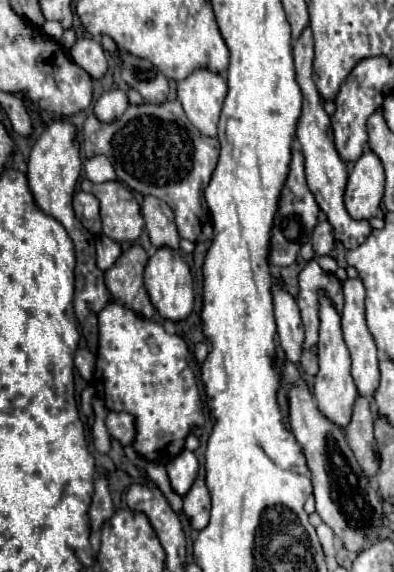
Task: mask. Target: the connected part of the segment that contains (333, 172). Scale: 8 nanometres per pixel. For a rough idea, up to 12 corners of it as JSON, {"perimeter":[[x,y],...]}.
{"perimeter":[[313,35],[293,43],[303,109],[297,139],[307,185],[335,239],[371,233],[343,205],[347,167],[313,83]]}

